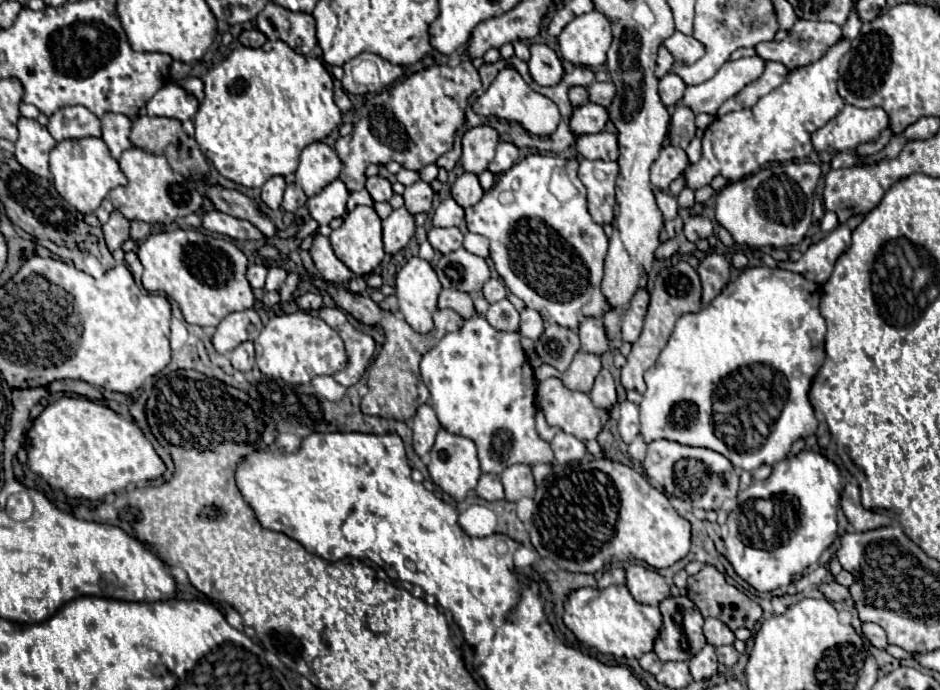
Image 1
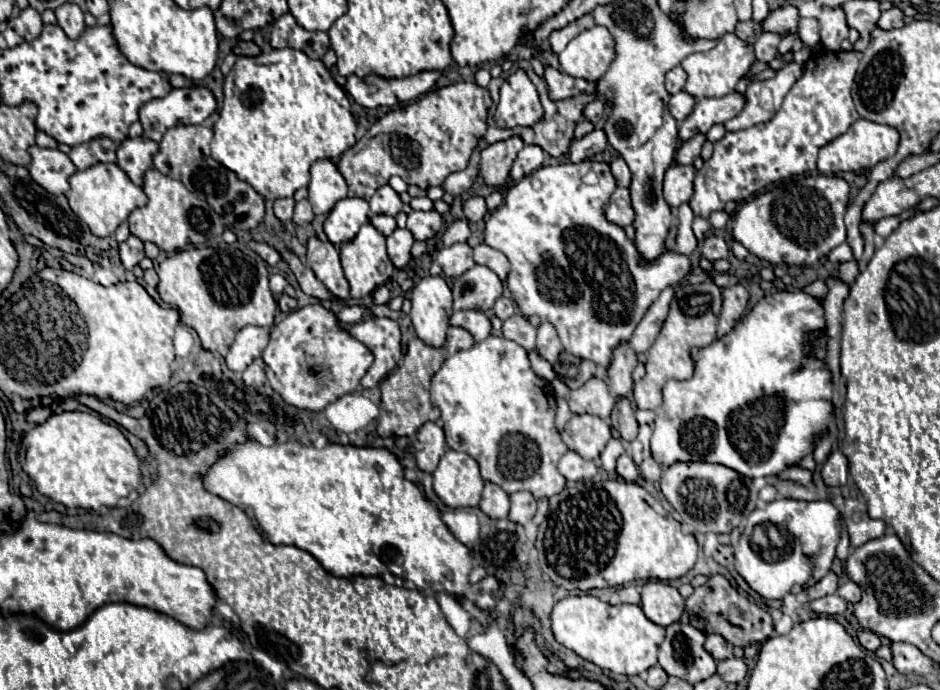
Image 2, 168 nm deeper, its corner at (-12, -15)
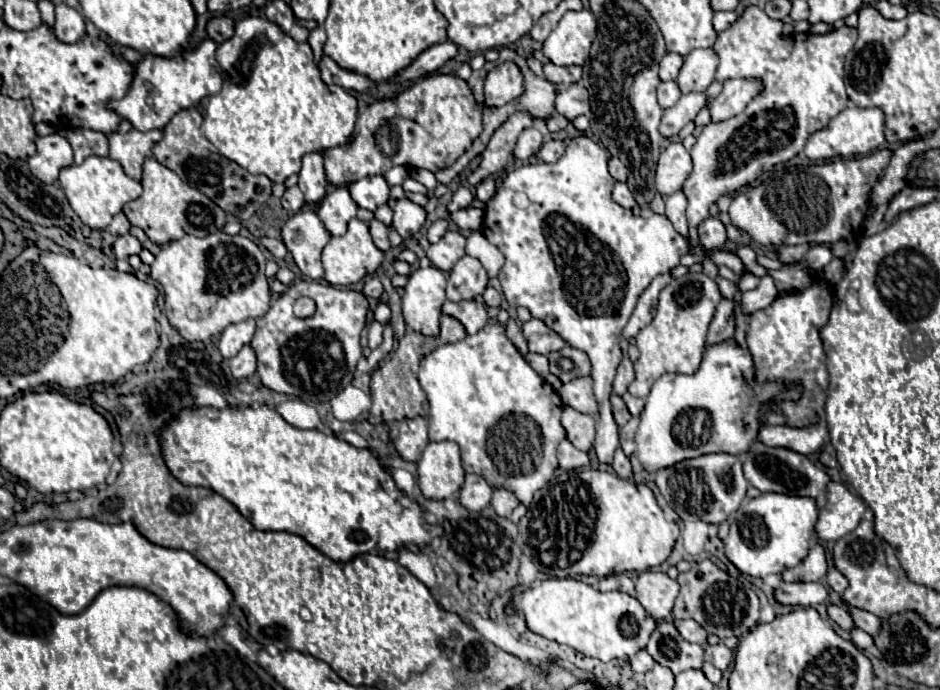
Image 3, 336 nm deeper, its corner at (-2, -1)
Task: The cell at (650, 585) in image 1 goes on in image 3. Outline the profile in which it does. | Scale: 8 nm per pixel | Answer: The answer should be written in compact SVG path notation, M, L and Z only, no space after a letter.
M641 572L635 582L639 604L651 614L655 622L661 622L671 616L673 602L679 594L679 584L663 572Z

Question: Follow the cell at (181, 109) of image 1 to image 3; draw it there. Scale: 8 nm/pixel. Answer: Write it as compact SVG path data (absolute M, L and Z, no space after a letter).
M207 38L197 50L187 50L177 58L159 58L147 54L143 62L135 66L135 76L125 98L109 102L119 116L127 118L137 130L163 128L179 110L191 108L205 96L213 96L221 90L221 68L215 58L217 44Z

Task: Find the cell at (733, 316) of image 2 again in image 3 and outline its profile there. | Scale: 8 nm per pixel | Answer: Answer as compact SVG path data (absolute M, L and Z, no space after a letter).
M723 298L719 302L719 306L715 310L715 316L711 320L711 326L709 326L709 334L707 334L707 342L709 344L733 338L733 332L735 332L733 310L735 310L735 302L733 300Z

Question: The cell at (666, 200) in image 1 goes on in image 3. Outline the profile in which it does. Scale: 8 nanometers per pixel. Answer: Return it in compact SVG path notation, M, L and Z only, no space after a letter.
M717 276L715 281L718 284L723 298L734 299L735 293L738 292L737 285L735 286L735 284L728 281L727 279L722 278L721 276Z

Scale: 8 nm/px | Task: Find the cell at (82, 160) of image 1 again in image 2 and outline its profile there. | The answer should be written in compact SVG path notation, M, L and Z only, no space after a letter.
M95 164L93 168L79 170L69 178L69 184L71 184L71 190L67 192L69 206L89 226L91 234L101 238L111 236L135 208L147 204L143 188L135 186L117 164Z

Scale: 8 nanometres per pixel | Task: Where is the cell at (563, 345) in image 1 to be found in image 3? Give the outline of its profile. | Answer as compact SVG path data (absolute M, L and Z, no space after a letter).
M565 346L563 350L551 352L547 358L551 364L551 374L555 374L561 382L569 382L579 376L589 376L591 372L587 354L583 354L573 346Z

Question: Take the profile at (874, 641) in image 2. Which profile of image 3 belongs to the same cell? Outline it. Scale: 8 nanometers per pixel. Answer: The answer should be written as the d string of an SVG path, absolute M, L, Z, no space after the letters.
M829 604L829 606L827 606L827 612L829 612L829 616L831 616L831 618L833 618L845 632L849 632L851 628L855 628L855 622L851 622L851 614L849 614L847 608Z

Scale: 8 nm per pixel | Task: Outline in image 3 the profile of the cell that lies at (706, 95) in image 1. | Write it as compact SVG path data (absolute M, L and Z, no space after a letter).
M695 92L695 94L683 94L679 102L671 108L665 110L659 132L667 136L677 136L683 126L695 120L695 116L707 106L707 96L705 92Z

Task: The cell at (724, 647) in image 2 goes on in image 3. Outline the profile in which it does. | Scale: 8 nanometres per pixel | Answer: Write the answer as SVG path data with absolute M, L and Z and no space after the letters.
M683 620L683 622L677 622L677 630L681 632L681 636L687 640L687 642L695 642L695 644L701 644L705 646L707 644L707 630L703 630L703 626L699 626L695 620Z

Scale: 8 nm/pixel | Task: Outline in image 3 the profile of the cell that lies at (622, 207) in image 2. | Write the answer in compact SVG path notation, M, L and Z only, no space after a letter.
M615 182L615 188L613 188L613 200L623 206L623 208L633 208L635 206L635 200L629 192L629 188L623 184L623 182Z

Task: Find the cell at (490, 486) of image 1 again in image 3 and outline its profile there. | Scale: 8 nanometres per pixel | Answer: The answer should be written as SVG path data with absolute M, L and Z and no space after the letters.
M467 474L465 484L461 488L459 502L467 510L483 510L483 506L487 506L491 502L491 494L493 494L493 488L487 484L487 480L483 476Z

